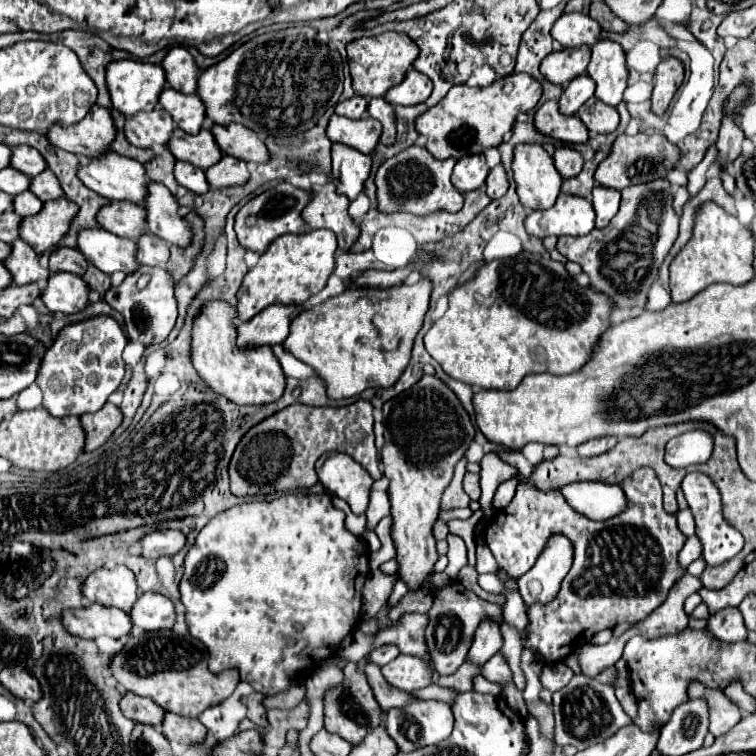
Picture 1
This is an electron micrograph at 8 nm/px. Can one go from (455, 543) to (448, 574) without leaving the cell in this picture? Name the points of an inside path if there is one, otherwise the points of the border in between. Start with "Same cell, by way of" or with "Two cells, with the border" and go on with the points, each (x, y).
Same cell, by way of (449, 573)

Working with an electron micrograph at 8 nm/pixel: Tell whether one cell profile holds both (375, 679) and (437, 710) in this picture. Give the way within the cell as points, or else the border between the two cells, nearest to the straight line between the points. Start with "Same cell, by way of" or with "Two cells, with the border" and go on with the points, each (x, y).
Two cells, with the border (385, 711), (391, 710), (392, 708), (401, 708), (407, 706), (411, 701), (413, 701), (413, 699)

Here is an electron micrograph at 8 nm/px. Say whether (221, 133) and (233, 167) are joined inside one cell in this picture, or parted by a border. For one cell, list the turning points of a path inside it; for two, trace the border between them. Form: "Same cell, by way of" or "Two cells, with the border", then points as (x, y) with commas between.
Two cells, with the border (223, 154), (229, 154), (230, 156), (241, 158), (242, 160), (244, 160), (244, 162), (247, 162), (251, 165)

